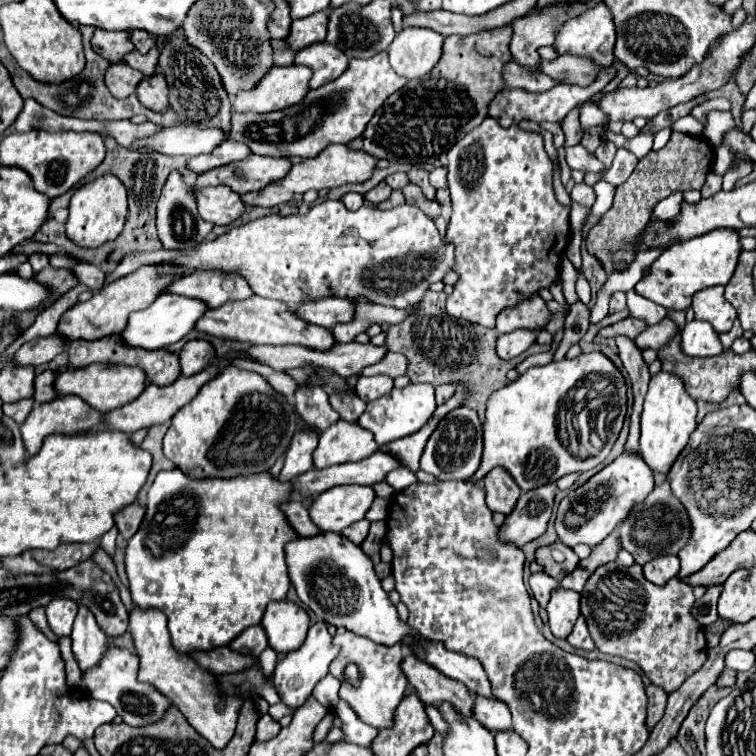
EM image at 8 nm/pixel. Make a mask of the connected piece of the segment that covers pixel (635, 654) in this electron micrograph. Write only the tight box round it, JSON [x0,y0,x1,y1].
[580,563,706,693]

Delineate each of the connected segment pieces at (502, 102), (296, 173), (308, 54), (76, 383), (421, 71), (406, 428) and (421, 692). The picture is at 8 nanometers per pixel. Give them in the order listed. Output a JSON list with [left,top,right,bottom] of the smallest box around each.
[[488,67,616,127],[242,145,378,207],[296,41,350,89],[56,363,146,413],[388,27,444,77],[358,383,436,445],[402,655,474,717]]

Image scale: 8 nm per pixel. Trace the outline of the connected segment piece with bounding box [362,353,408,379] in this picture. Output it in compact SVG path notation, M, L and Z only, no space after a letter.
M386 353L382 361L378 361L376 365L368 365L368 369L362 369L362 375L390 375L392 379L398 375L406 373L406 357L402 357L400 353Z

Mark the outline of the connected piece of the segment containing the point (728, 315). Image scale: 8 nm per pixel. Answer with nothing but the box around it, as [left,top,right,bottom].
[692,287,736,333]

